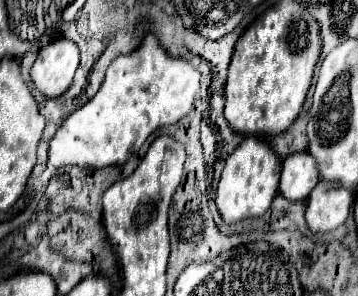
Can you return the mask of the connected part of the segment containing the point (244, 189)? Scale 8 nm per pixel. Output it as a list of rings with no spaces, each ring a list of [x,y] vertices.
[[[246,137],[236,151],[226,159],[218,189],[216,189],[216,205],[224,219],[224,223],[238,223],[242,219],[262,217],[272,199],[278,195],[278,179],[280,179],[280,159],[274,155],[270,145],[260,137]]]

